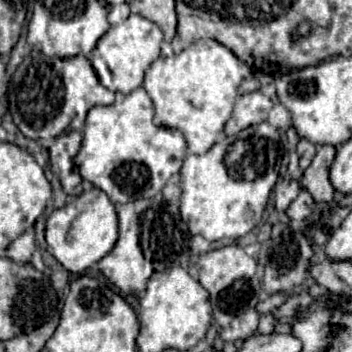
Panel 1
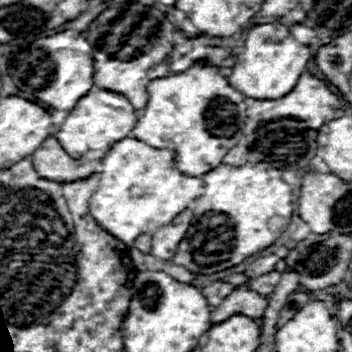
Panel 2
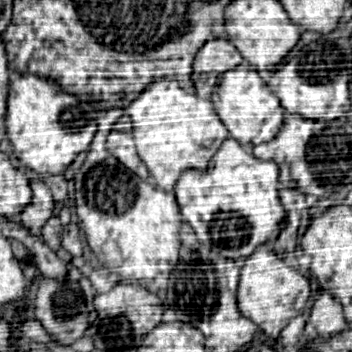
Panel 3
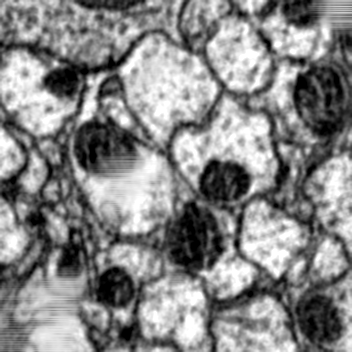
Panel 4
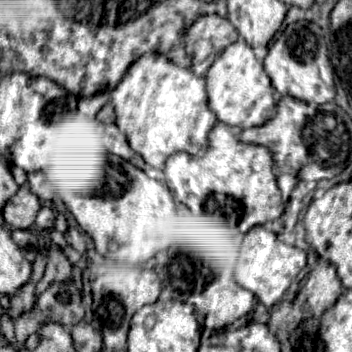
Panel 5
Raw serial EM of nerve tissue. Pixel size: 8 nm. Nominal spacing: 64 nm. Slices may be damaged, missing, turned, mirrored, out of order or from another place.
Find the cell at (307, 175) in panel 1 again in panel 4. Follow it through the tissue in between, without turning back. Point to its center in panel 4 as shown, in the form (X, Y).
(30, 181)

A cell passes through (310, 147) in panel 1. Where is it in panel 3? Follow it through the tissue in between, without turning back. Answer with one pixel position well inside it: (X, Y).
(58, 185)

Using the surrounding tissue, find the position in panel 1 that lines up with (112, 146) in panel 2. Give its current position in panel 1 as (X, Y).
(149, 67)

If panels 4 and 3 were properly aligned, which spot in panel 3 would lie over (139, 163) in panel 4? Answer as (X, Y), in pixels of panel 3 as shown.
(141, 204)

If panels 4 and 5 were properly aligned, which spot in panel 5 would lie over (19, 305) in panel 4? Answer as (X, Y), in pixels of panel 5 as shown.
(19, 324)

